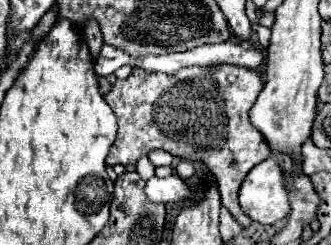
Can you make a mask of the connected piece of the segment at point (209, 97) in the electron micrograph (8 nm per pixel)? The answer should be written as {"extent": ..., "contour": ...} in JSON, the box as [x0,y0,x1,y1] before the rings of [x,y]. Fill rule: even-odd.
{"extent":[103,64,271,228],"contour":[[[229,64],[183,68],[175,74],[133,70],[127,80],[117,80],[103,96],[119,120],[117,140],[109,150],[107,164],[137,164],[141,156],[155,148],[181,160],[201,160],[219,184],[223,206],[241,228],[247,228],[251,218],[239,206],[239,188],[249,170],[271,156],[265,140],[249,122],[249,110],[261,86],[263,82],[255,70]]]}

